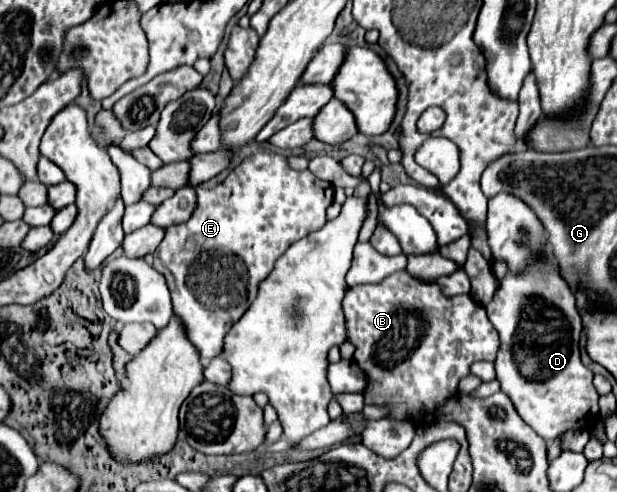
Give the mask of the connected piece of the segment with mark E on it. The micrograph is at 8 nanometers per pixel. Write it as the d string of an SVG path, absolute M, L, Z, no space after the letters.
M256 153L244 159L230 175L214 189L196 189L198 207L194 215L166 229L166 237L156 249L154 267L166 277L174 315L186 329L186 337L192 341L200 355L202 367L218 357L224 349L224 337L228 329L246 313L248 305L256 299L258 285L274 269L276 259L298 239L308 237L326 223L326 209L334 201L334 187L320 181L312 171L294 171L288 167L286 157L276 153Z

